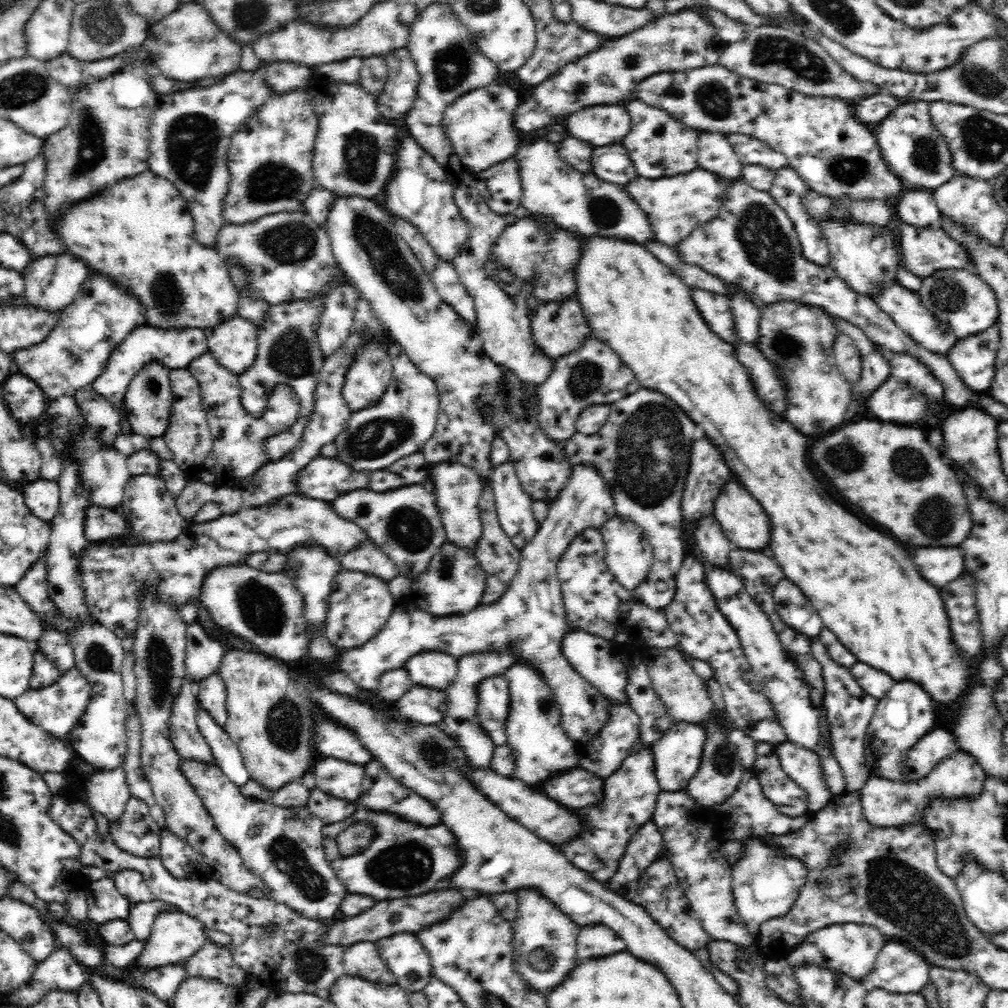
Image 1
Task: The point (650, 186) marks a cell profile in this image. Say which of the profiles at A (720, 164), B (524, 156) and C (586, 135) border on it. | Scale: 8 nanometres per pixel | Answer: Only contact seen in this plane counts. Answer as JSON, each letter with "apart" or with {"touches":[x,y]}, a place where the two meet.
{"A":{"touches":[715,173]},"B":{"touches":[642,210]},"C":"apart"}

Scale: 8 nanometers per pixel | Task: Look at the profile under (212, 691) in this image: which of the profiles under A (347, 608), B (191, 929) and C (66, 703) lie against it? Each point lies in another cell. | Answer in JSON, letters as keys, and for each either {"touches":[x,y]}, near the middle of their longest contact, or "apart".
{"A":"apart","B":"apart","C":"apart"}

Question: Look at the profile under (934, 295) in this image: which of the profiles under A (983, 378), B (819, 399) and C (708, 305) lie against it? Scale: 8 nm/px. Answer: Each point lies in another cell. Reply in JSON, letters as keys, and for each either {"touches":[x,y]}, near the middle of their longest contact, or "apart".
{"A":{"touches":[977,333]},"B":"apart","C":"apart"}

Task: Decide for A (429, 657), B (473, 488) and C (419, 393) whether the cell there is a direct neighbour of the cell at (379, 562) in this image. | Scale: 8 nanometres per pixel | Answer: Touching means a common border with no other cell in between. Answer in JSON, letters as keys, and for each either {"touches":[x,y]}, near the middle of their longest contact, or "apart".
{"A":"apart","B":"apart","C":"apart"}

